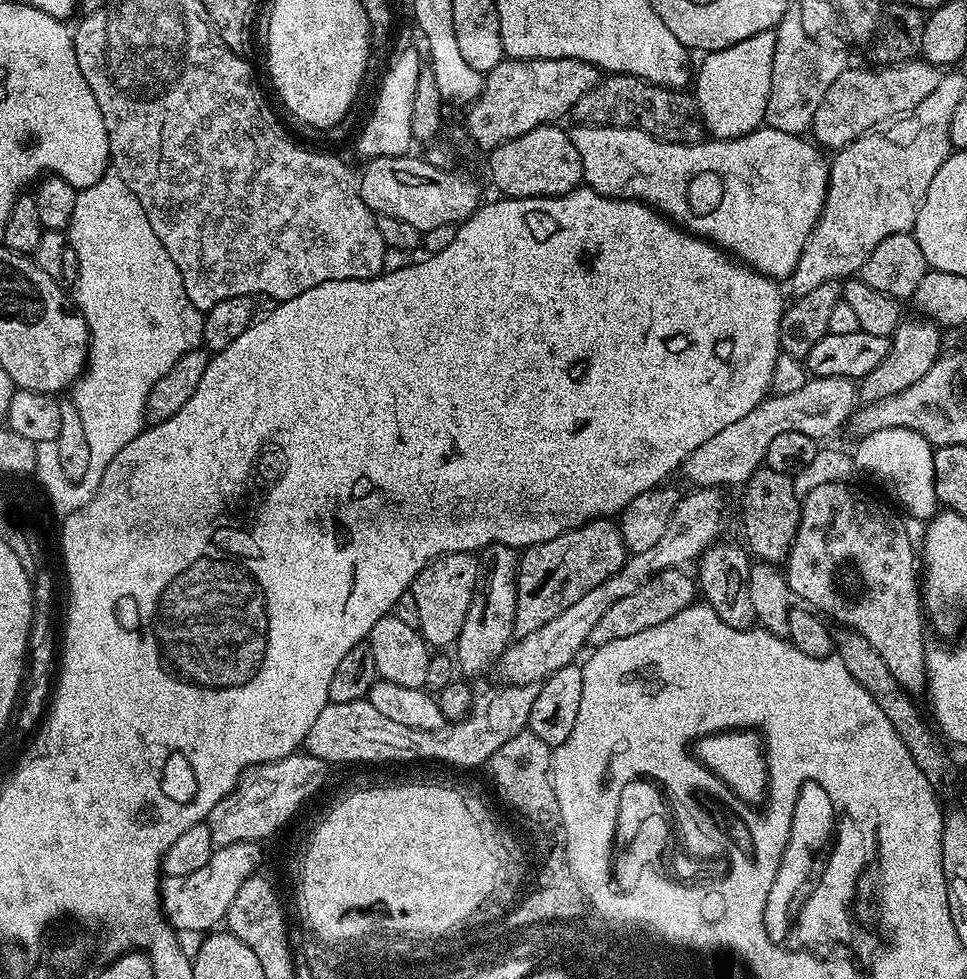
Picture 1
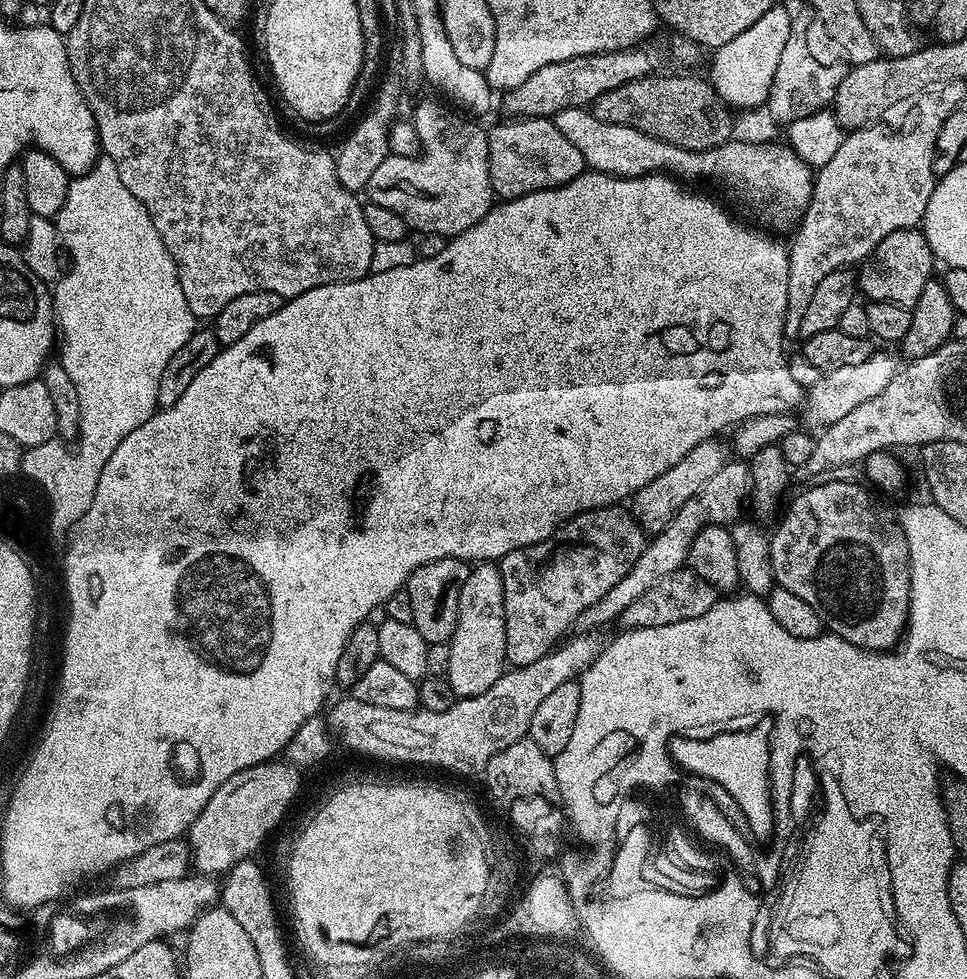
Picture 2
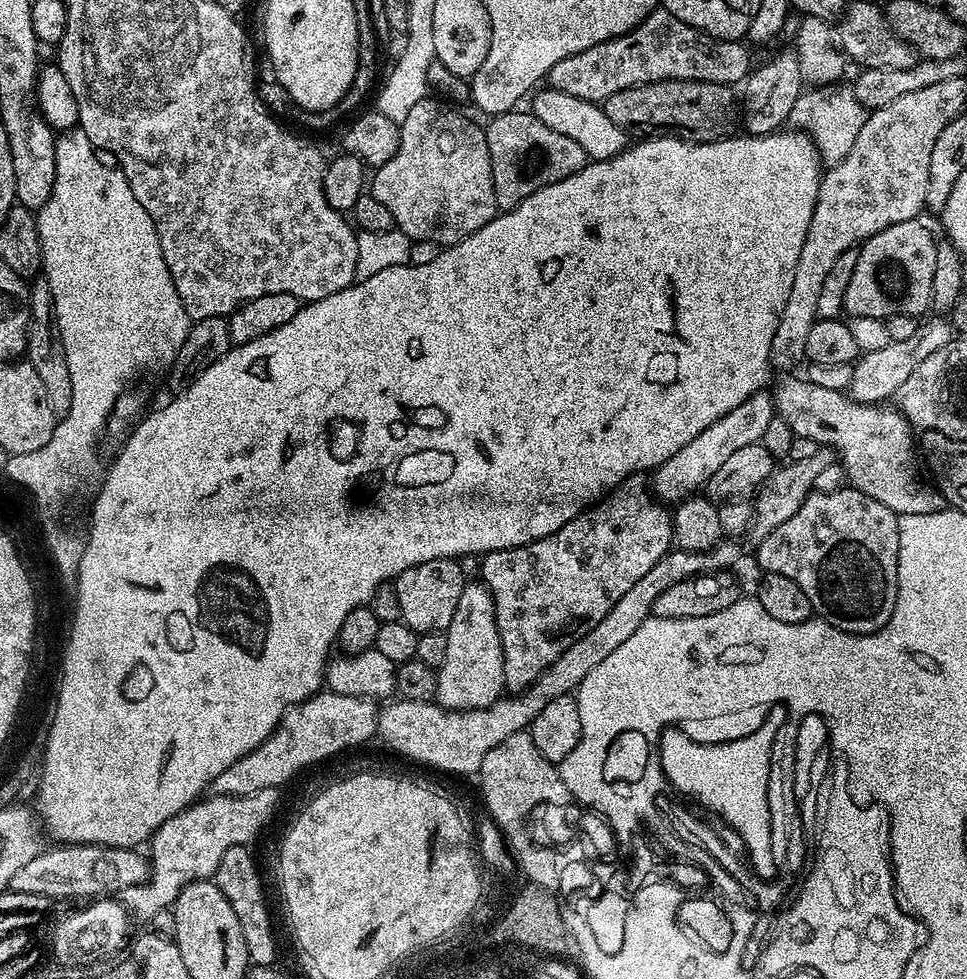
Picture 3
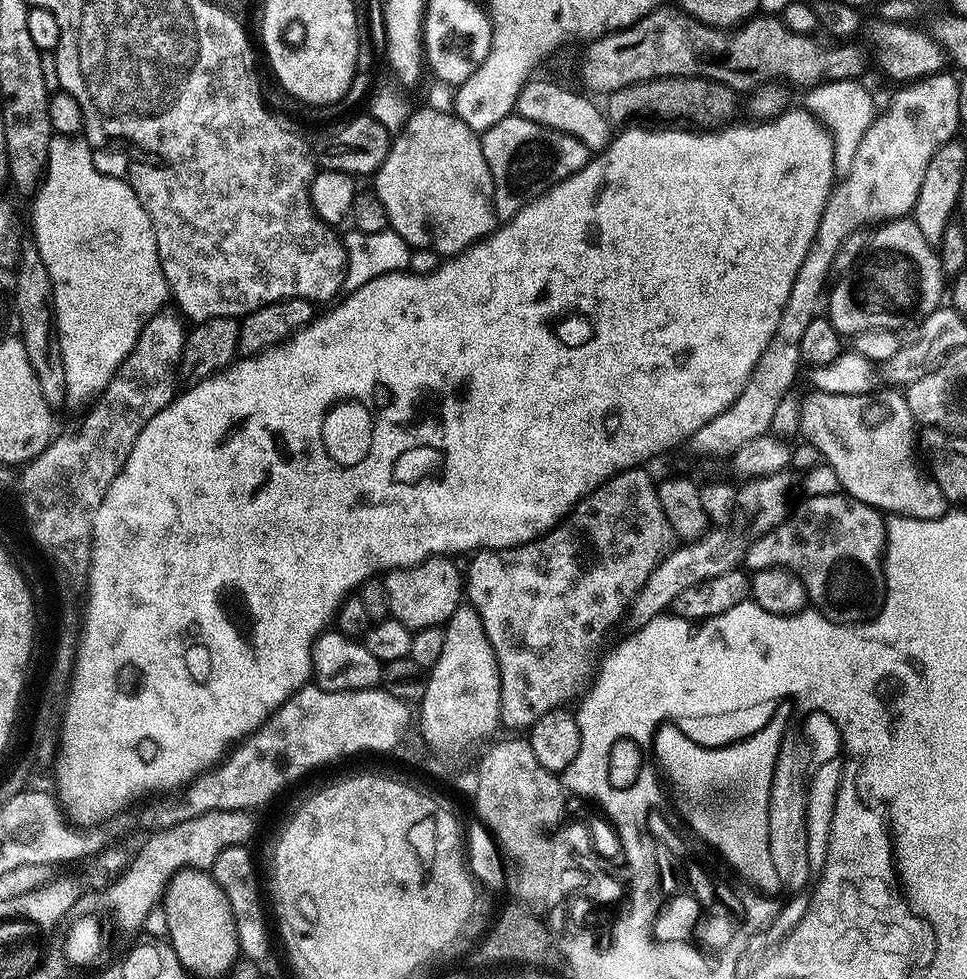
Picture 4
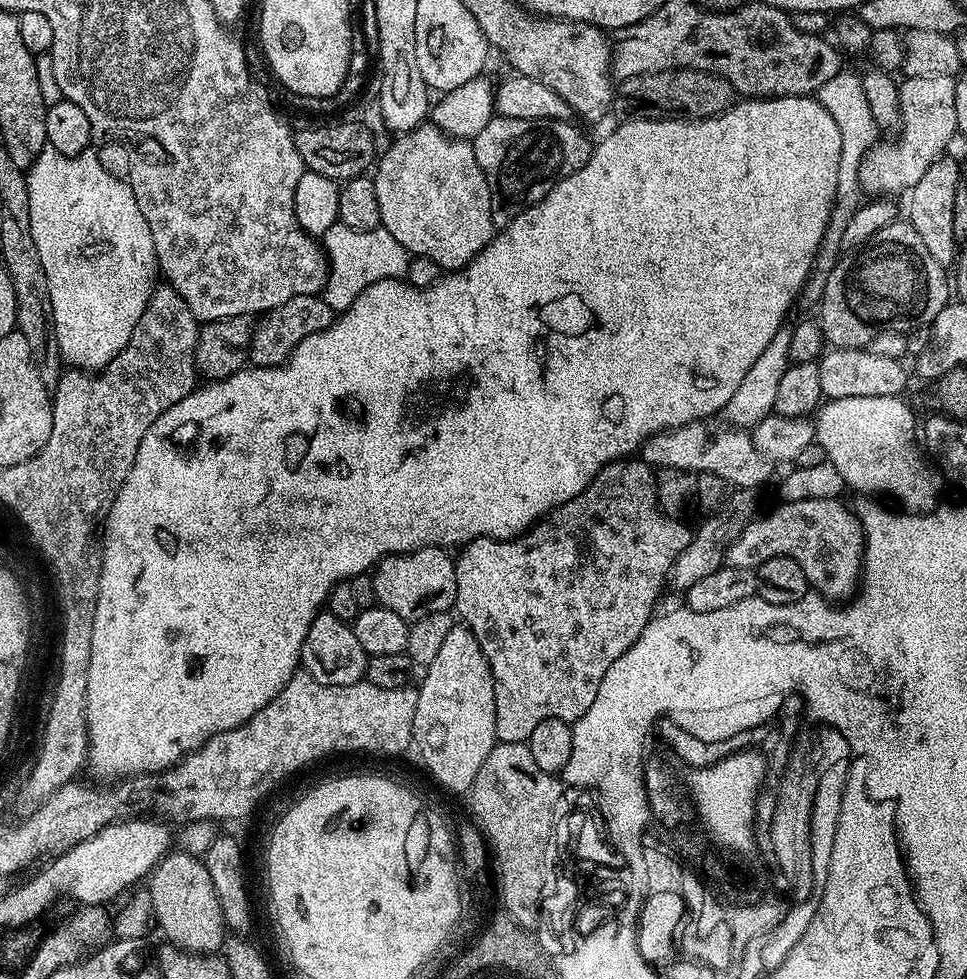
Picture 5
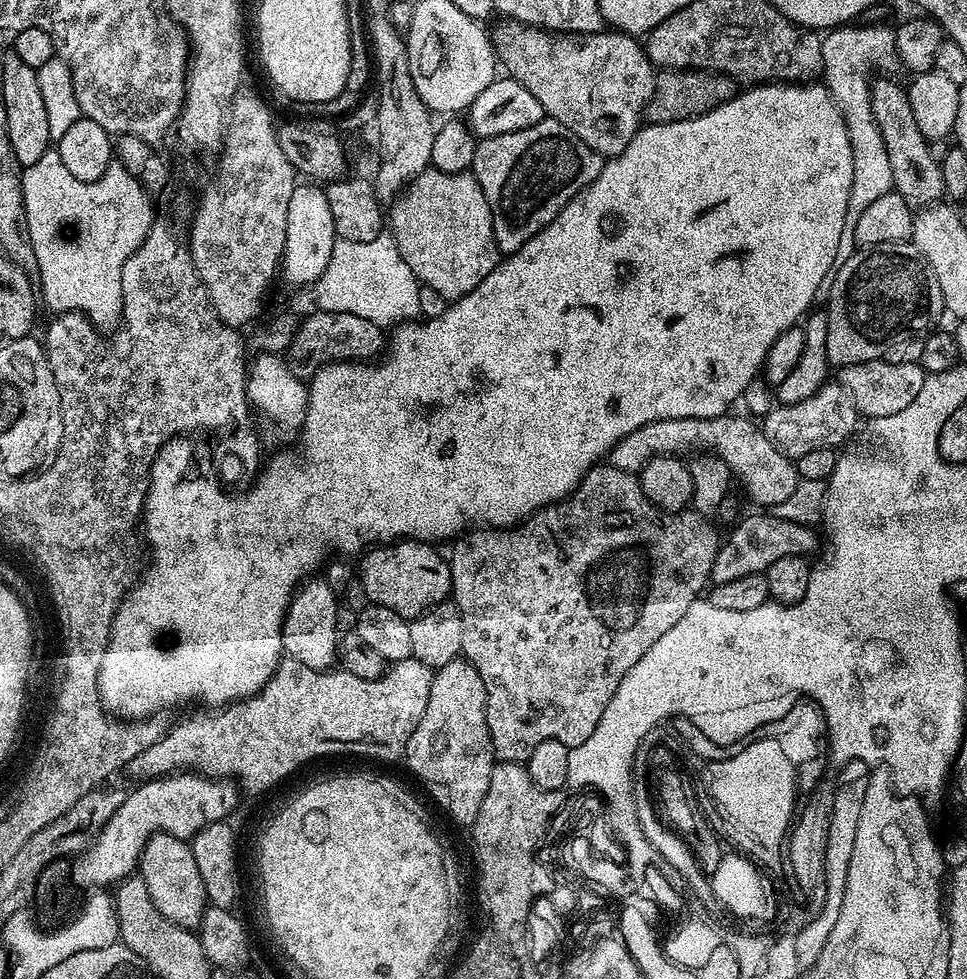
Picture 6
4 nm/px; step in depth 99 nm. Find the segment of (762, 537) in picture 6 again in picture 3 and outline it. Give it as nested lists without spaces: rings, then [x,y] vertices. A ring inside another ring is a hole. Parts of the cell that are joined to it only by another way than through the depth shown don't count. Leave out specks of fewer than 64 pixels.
[[[843,486],[833,492],[818,492],[813,490],[804,499],[802,506],[798,506],[798,514],[793,514],[787,522],[782,522],[782,526],[778,526],[761,539],[764,541],[756,548],[756,560],[761,564],[761,569],[764,572],[773,572],[774,574],[782,574],[786,578],[794,578],[794,582],[798,582],[798,586],[802,586],[806,598],[810,598],[812,611],[819,619],[825,620],[827,624],[843,632],[853,632],[859,636],[865,636],[871,632],[878,631],[882,626],[886,626],[886,622],[890,622],[890,618],[894,614],[894,602],[898,594],[899,521],[900,517],[896,513],[892,512],[886,506],[882,506],[882,502],[877,502],[874,498],[870,498],[870,494],[862,494],[857,488]]]

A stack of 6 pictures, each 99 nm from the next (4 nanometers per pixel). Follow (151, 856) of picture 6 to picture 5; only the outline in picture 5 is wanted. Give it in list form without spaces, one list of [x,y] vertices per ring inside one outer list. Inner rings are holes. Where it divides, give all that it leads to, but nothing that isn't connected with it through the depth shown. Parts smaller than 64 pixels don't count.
[[[185,850],[176,851],[169,851],[167,856],[162,857],[147,877],[146,885],[148,884],[148,896],[152,899],[152,912],[171,943],[186,951],[219,953],[224,947],[226,925],[218,894],[214,890],[214,882],[210,882],[210,870],[206,870],[199,855],[192,855]]]

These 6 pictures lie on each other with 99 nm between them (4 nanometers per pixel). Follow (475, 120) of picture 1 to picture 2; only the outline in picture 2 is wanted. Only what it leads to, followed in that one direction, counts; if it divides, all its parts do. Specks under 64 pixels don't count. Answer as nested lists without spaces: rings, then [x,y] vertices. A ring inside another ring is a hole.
[[[645,42],[634,48],[623,48],[617,52],[599,52],[566,58],[562,62],[554,62],[550,66],[542,66],[542,70],[534,70],[526,82],[514,86],[503,93],[504,108],[512,118],[542,116],[555,118],[564,108],[583,108],[590,106],[606,90],[615,90],[618,86],[626,86],[626,82],[634,82],[643,76],[650,76],[661,71],[660,63],[664,60],[664,52],[653,42]]]

